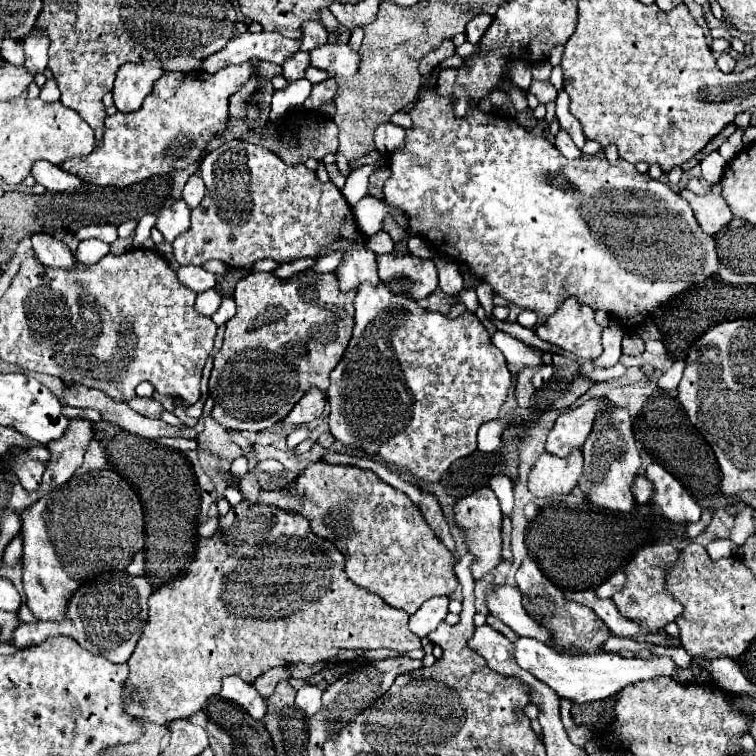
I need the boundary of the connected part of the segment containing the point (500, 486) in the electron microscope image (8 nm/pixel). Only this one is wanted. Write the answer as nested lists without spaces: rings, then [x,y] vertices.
[[[499,474],[491,478],[489,486],[497,494],[497,498],[501,502],[501,508],[503,508],[503,514],[511,516],[513,514],[513,502],[515,502],[513,500],[513,482],[504,474]]]

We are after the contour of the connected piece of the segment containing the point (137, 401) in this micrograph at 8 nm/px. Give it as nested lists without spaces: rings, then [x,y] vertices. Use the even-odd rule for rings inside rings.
[[[133,398],[133,400],[129,400],[129,406],[133,406],[139,414],[145,414],[151,418],[159,418],[159,414],[163,410],[161,402],[155,398]]]

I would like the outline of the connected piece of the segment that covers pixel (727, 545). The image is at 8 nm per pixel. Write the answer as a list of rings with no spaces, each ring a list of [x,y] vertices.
[[[713,540],[707,546],[707,552],[713,560],[721,560],[721,558],[729,558],[737,552],[737,544],[731,540]]]

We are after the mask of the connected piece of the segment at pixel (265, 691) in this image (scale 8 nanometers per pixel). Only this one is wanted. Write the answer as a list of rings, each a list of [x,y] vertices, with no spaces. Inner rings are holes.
[[[273,668],[273,670],[269,670],[269,672],[265,672],[265,674],[261,674],[253,684],[255,684],[255,688],[259,690],[259,694],[263,696],[263,698],[269,698],[271,694],[273,694],[273,690],[275,690],[275,686],[281,682],[281,680],[287,680],[289,678],[289,668]]]

